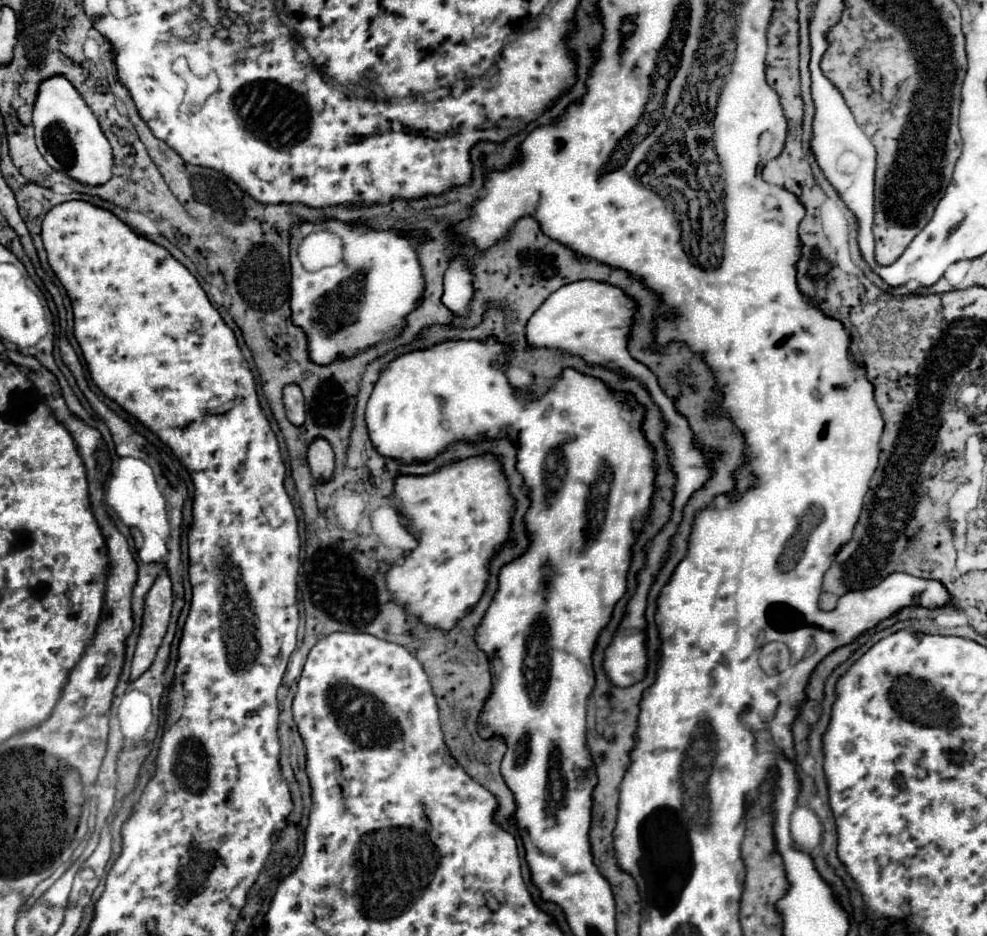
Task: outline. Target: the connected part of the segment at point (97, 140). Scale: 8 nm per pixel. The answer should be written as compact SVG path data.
M56 75L40 85L32 123L38 151L54 171L66 173L82 185L104 185L110 181L114 169L112 147L104 137L98 119L66 77Z

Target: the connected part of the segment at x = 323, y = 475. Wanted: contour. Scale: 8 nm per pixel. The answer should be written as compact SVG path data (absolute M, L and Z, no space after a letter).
M314 439L308 447L308 465L316 481L330 481L334 473L334 453L326 439Z

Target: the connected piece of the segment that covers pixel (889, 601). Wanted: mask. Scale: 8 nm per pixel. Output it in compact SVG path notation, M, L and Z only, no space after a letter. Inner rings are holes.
M896 571L896 573L890 573L876 587L860 589L860 591L848 591L846 595L842 595L838 601L838 607L832 611L832 615L828 619L832 619L832 621L854 621L854 639L856 639L860 633L864 633L866 629L872 629L876 623L894 615L898 609L916 603L914 597L918 597L918 605L924 605L924 607L940 607L940 605L950 603L950 595L942 583L932 581L932 579L918 579L918 577L912 577L908 573Z

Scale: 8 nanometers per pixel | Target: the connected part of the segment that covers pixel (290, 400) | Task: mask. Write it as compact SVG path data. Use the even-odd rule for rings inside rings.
M288 385L284 389L284 405L286 405L286 415L288 415L290 423L300 427L306 417L306 405L304 405L304 395L302 395L300 387Z

